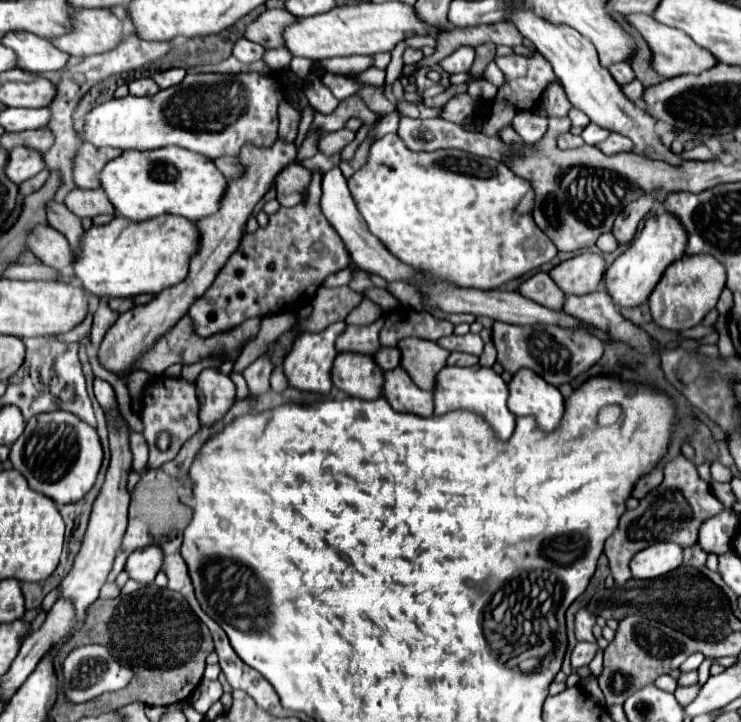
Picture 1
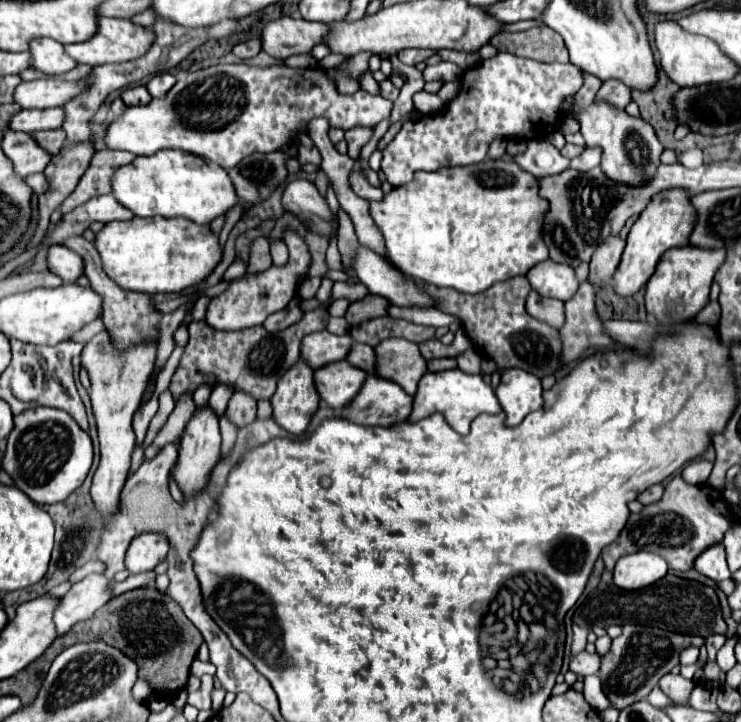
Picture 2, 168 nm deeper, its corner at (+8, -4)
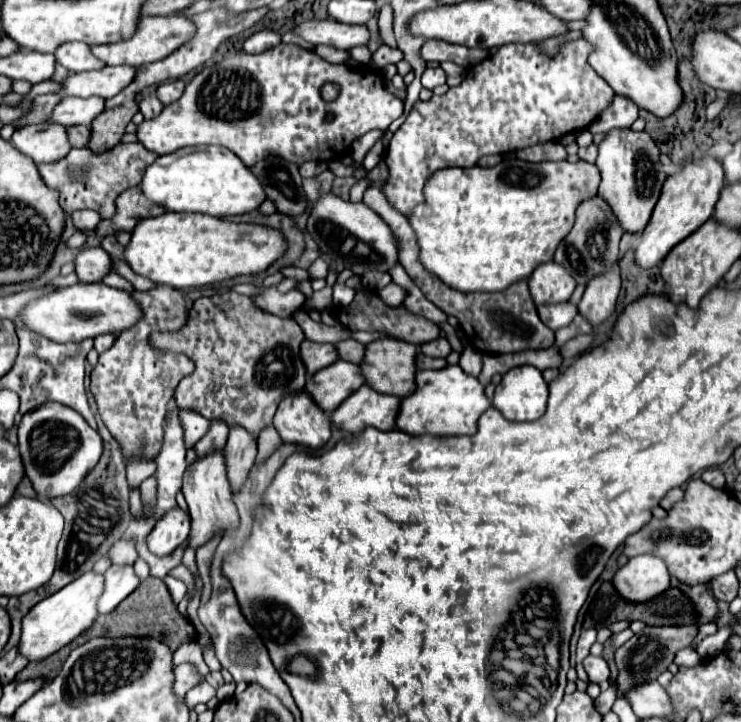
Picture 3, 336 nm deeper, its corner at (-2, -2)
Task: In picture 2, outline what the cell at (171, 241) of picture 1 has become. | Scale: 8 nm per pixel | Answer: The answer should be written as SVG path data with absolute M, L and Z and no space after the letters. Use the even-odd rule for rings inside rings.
M134 217L130 221L112 221L96 235L96 249L102 257L102 267L106 275L116 281L122 289L140 291L148 295L156 293L180 293L192 285L204 281L216 265L222 261L222 249L218 243L218 235L210 231L210 227L196 225L182 217Z

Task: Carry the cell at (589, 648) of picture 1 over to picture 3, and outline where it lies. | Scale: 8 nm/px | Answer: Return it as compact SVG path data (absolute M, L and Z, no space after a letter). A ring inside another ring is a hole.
M588 655L584 661L582 661L588 677L592 683L600 683L600 681L606 681L610 677L610 669L608 669L608 663L604 661L604 657L594 657L594 655Z

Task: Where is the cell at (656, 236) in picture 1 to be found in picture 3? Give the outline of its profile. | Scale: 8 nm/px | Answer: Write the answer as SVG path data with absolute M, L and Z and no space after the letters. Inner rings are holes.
M716 159L686 161L684 169L678 175L668 177L662 187L660 199L652 211L652 217L640 235L636 247L636 265L642 269L652 269L660 265L674 245L684 241L712 217L722 187L724 187L724 169Z

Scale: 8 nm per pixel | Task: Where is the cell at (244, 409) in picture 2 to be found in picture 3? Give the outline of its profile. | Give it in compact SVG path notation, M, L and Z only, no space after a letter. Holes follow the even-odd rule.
M240 425L230 427L230 435L226 441L226 465L228 465L228 481L236 491L244 479L248 477L248 469L252 467L258 453L258 441L242 429Z

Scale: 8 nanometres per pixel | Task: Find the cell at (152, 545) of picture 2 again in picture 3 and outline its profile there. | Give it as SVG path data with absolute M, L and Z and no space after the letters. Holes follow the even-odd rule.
M172 509L172 513L166 513L158 525L148 535L148 549L156 557L170 555L176 547L184 543L184 539L190 533L190 517L182 509Z

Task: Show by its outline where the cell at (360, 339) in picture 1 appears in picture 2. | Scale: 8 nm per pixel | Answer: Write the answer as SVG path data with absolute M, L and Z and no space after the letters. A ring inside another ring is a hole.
M318 331L304 337L300 351L302 351L302 359L306 363L312 363L312 369L320 369L328 363L346 359L350 345L352 345L350 335L340 337L328 331Z

